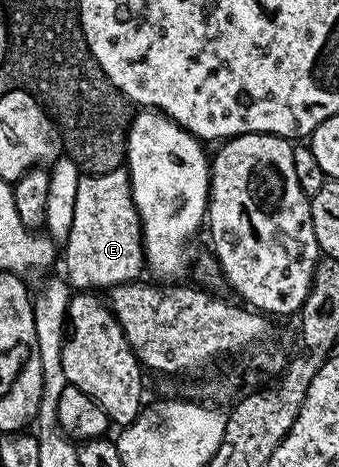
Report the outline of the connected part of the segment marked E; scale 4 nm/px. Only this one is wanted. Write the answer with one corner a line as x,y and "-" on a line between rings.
126,167
109,173
80,175
73,224
63,244
63,258
64,254
64,273
75,290
97,290
101,288
99,286
112,288
142,277
141,272
145,270
144,238

